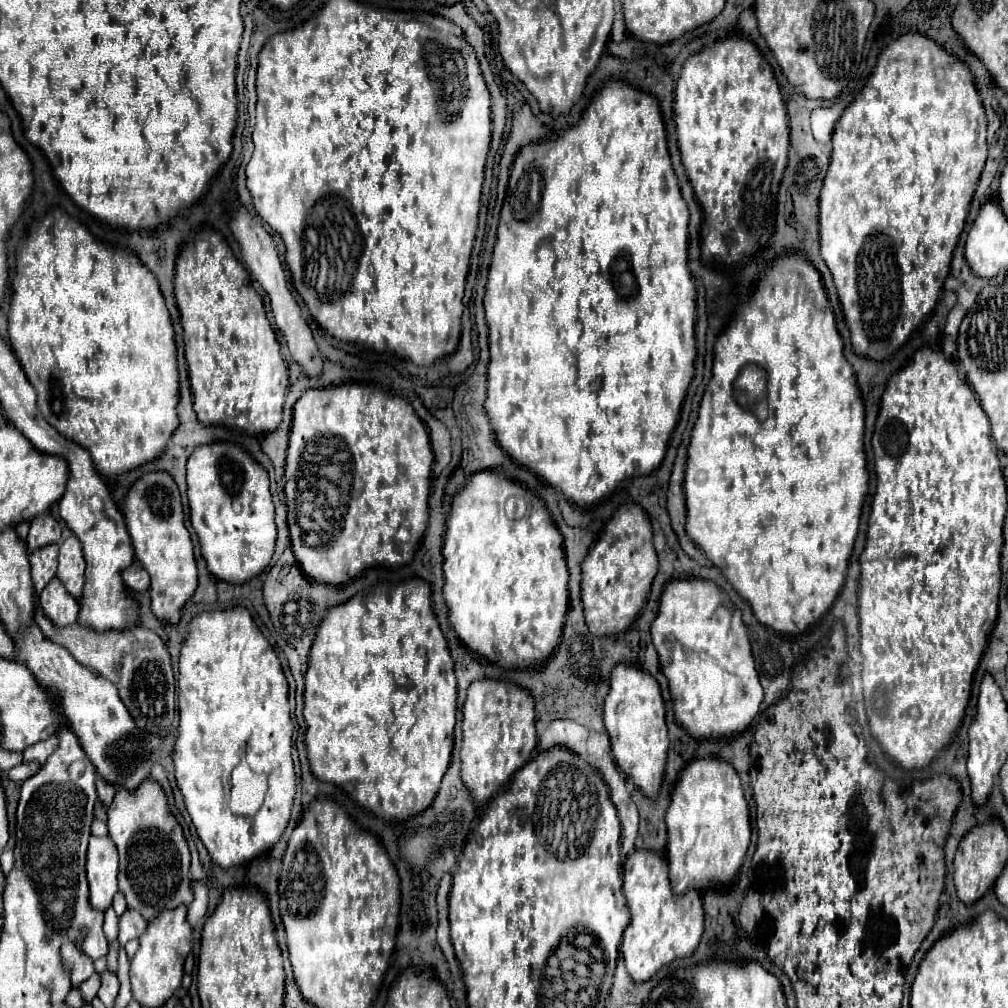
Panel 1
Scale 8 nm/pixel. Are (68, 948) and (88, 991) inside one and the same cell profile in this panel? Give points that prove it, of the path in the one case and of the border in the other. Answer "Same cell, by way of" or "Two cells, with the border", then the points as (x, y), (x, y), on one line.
Two cells, with the border (78, 988), (85, 981), (87, 981), (87, 979), (90, 979), (96, 972)

